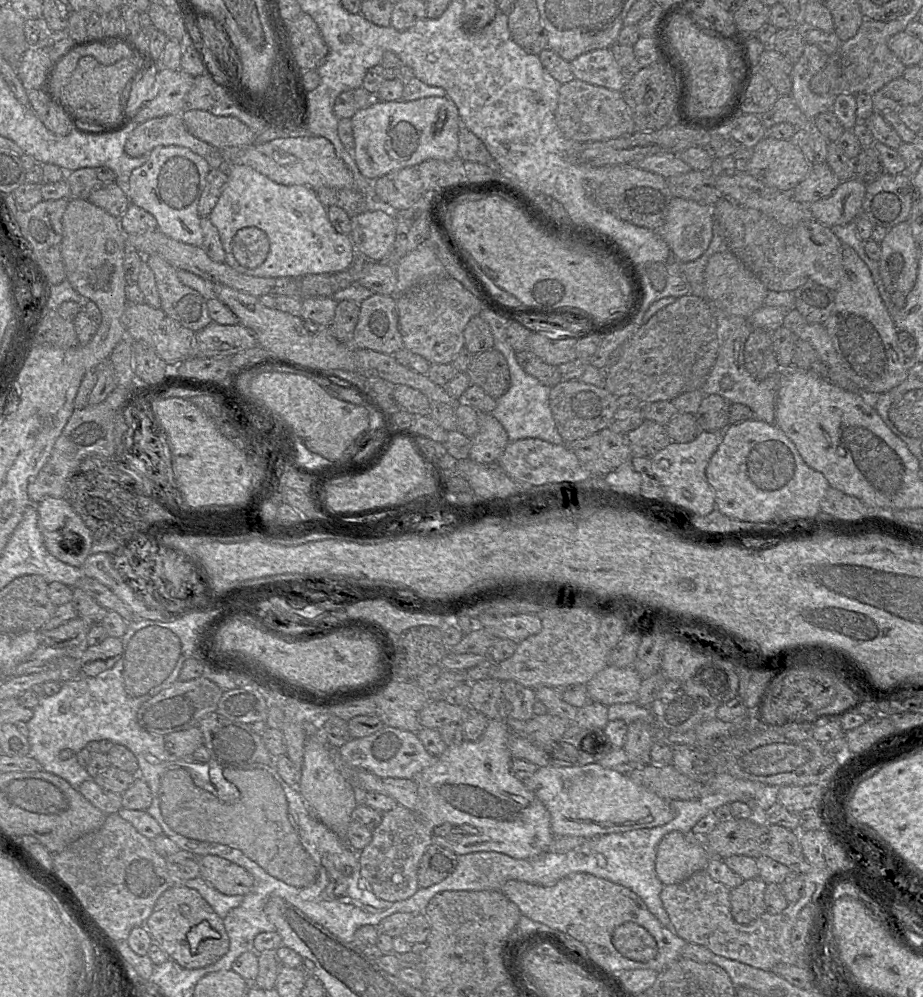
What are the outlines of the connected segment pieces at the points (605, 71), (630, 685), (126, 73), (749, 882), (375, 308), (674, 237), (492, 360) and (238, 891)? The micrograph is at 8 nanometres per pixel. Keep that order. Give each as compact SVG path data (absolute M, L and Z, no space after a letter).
M610 48L586 52L570 63L575 78L587 83L615 91L621 91L627 83Z
M606 666L586 683L591 702L605 706L637 703L643 678L633 666L618 668Z
M83 56L79 59L78 63L77 63L77 66L75 68L75 70L73 71L68 83L63 86L60 90L60 96L56 95L56 93L54 92L53 90L53 93L54 95L60 99L64 104L66 104L68 106L68 108L71 110L71 112L77 117L77 118L80 118L80 119L85 119L85 120L89 120L89 121L93 121L94 123L96 124L99 124L99 125L107 125L107 124L113 124L113 123L116 123L119 118L120 118L120 112L119 112L119 100L120 98L122 97L122 93L123 93L123 90L126 86L126 84L129 82L132 74L134 73L134 71L136 70L136 67L137 67L137 64L138 64L138 60L135 59L135 58L131 58L131 57L127 57L127 58L123 58L119 61L117 61L116 63L114 64L111 64L111 65L103 65L102 63L98 62L94 57L92 56Z
M760 877L746 879L730 889L731 914L739 924L750 924L765 910L764 892L766 884Z
M374 294L360 303L350 344L387 355L404 348L395 297Z
M673 197L663 226L657 230L683 263L698 259L713 237L712 207Z
M496 349L474 355L466 374L471 385L477 385L498 399L510 387L511 376L505 357Z
M217 855L200 857L200 876L226 895L246 895L254 885L253 876L243 867Z

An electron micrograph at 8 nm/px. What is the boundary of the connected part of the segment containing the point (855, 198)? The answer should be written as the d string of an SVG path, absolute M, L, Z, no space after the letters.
M857 178L843 181L831 195L809 205L811 217L827 227L855 221L861 214L865 192L866 184Z

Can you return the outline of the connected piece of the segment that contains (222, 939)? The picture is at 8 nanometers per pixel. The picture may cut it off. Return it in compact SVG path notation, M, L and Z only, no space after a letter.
M175 883L157 899L144 925L152 940L169 957L186 969L204 968L217 962L230 946L224 921L201 894L183 883Z

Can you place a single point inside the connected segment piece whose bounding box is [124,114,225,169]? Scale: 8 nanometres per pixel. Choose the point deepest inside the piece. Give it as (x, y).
(169, 130)

